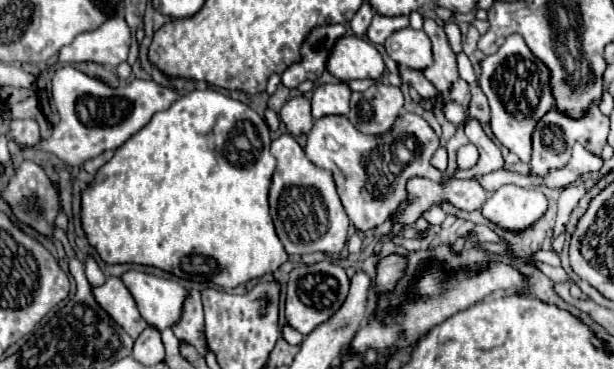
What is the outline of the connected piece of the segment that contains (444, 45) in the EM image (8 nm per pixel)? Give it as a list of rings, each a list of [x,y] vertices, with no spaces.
[[[425,19],[423,31],[429,35],[429,39],[433,43],[433,57],[435,57],[435,63],[429,69],[425,69],[423,73],[439,91],[449,93],[451,85],[459,79],[455,53],[449,47],[443,27],[439,27],[433,19]]]

